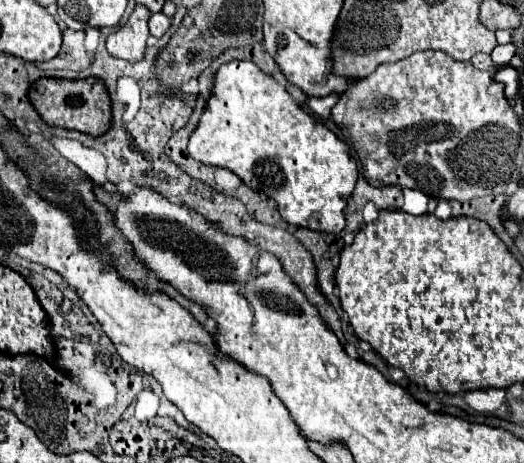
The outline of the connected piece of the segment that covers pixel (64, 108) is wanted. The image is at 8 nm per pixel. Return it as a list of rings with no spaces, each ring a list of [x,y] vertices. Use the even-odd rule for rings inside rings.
[[[41,78],[33,84],[31,100],[41,118],[49,126],[79,130],[91,136],[101,136],[111,128],[111,100],[107,86],[99,78],[83,78],[83,80]]]

